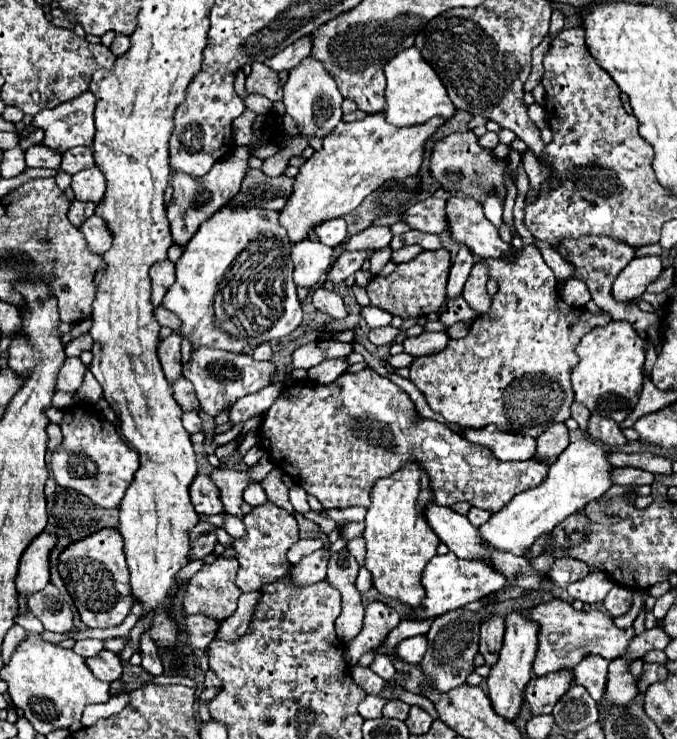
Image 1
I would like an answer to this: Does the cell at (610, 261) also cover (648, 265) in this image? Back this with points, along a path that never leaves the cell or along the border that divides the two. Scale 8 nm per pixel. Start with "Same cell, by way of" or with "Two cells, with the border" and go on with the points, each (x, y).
Two cells, with the border (636, 257), (618, 274), (612, 286), (612, 294), (616, 300), (620, 302), (636, 302)

